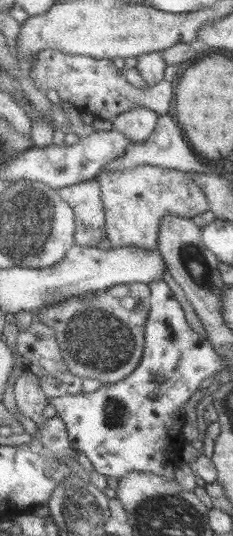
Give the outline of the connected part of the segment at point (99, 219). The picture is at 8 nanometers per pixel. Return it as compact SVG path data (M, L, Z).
M96 178L79 182L59 190L76 214L77 232L75 242L81 247L97 247L99 240L106 237L106 218Z

